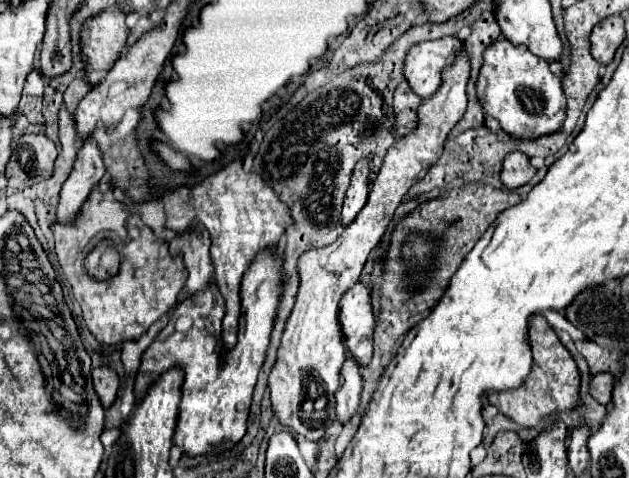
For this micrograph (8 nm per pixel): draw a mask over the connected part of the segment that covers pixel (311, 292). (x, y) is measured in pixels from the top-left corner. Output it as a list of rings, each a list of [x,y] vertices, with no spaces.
[[[463,46],[459,56],[455,56],[455,64],[451,64],[451,68],[443,68],[441,88],[419,106],[417,128],[387,150],[383,166],[369,190],[367,204],[357,218],[345,226],[337,242],[325,248],[313,248],[299,258],[299,294],[281,338],[277,362],[269,374],[273,412],[291,432],[301,432],[305,438],[317,442],[325,434],[325,424],[331,424],[335,418],[329,412],[317,410],[335,410],[333,394],[339,388],[339,368],[345,360],[345,342],[339,326],[339,300],[343,292],[347,292],[347,286],[351,288],[351,284],[359,280],[369,252],[379,244],[407,190],[419,182],[443,154],[443,144],[449,132],[467,108],[465,86],[469,72],[471,62]]]

